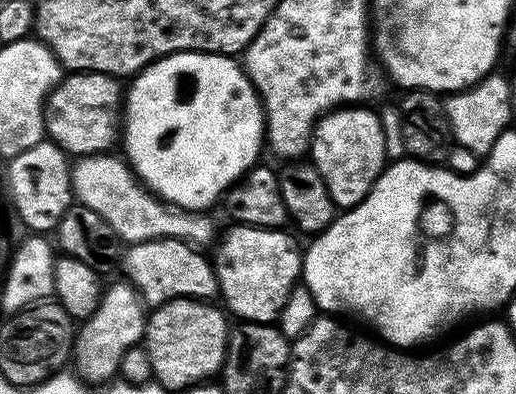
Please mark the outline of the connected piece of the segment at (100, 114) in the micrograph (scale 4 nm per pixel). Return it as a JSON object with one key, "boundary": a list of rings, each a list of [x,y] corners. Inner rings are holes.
{"boundary":[[[70,72],[63,75],[45,99],[45,131],[62,150],[72,156],[99,155],[111,151],[120,124],[124,88],[103,72]]]}

